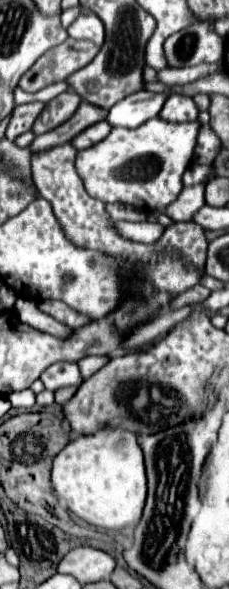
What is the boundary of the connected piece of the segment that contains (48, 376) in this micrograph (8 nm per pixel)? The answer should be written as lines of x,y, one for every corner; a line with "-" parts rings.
54,363
42,373
40,379
42,379
44,387
50,391
56,391
66,385
80,385
82,383
76,363

